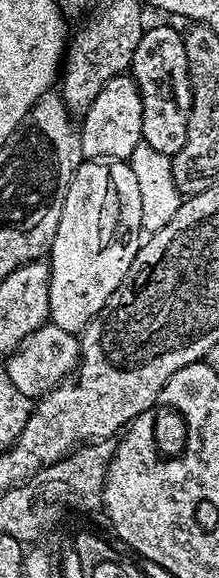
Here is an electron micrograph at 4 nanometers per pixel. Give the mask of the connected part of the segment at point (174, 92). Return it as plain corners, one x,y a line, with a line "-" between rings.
166,24
147,27
128,69
142,103
142,143
169,157
175,156
184,147
184,142
188,142
188,118
192,114
188,54
182,38
181,31
177,32

